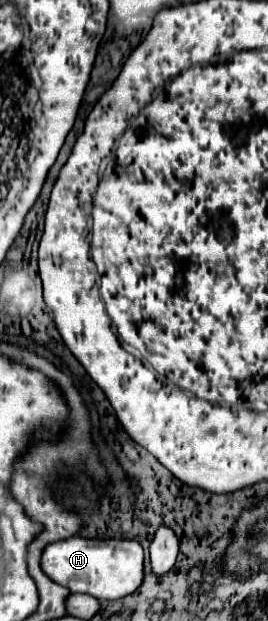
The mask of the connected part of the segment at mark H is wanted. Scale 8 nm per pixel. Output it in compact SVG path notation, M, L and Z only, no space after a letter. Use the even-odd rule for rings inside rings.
M70 537L58 543L50 543L42 553L44 573L68 587L72 593L86 593L96 599L122 599L132 595L144 579L144 549L134 539L88 539L88 537Z

